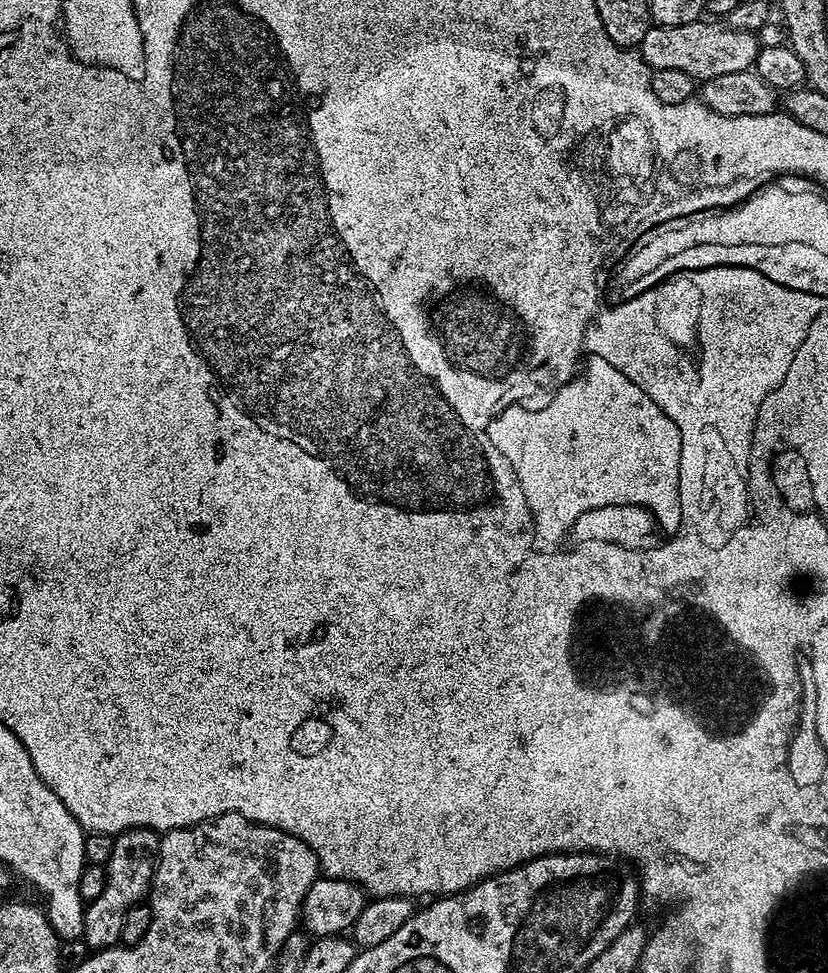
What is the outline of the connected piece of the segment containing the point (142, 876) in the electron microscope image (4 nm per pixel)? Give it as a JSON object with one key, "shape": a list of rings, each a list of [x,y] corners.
{"shape":[[[127,828],[119,833],[113,842],[113,854],[110,855],[106,865],[105,886],[102,894],[98,895],[93,901],[86,904],[84,910],[84,935],[82,937],[89,949],[100,950],[96,948],[115,949],[120,944],[120,935],[122,934],[122,925],[126,922],[126,914],[134,910],[136,904],[141,903],[149,895],[152,887],[152,879],[156,873],[156,862],[160,858],[161,837],[152,828]]]}

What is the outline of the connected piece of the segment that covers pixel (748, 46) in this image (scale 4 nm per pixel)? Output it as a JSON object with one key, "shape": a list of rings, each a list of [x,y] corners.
{"shape":[[[698,19],[690,26],[654,26],[646,30],[639,54],[649,69],[682,70],[698,82],[718,78],[718,74],[734,74],[734,70],[749,70],[755,65],[761,46],[753,33],[730,28],[720,22],[704,23],[703,19]]]}

